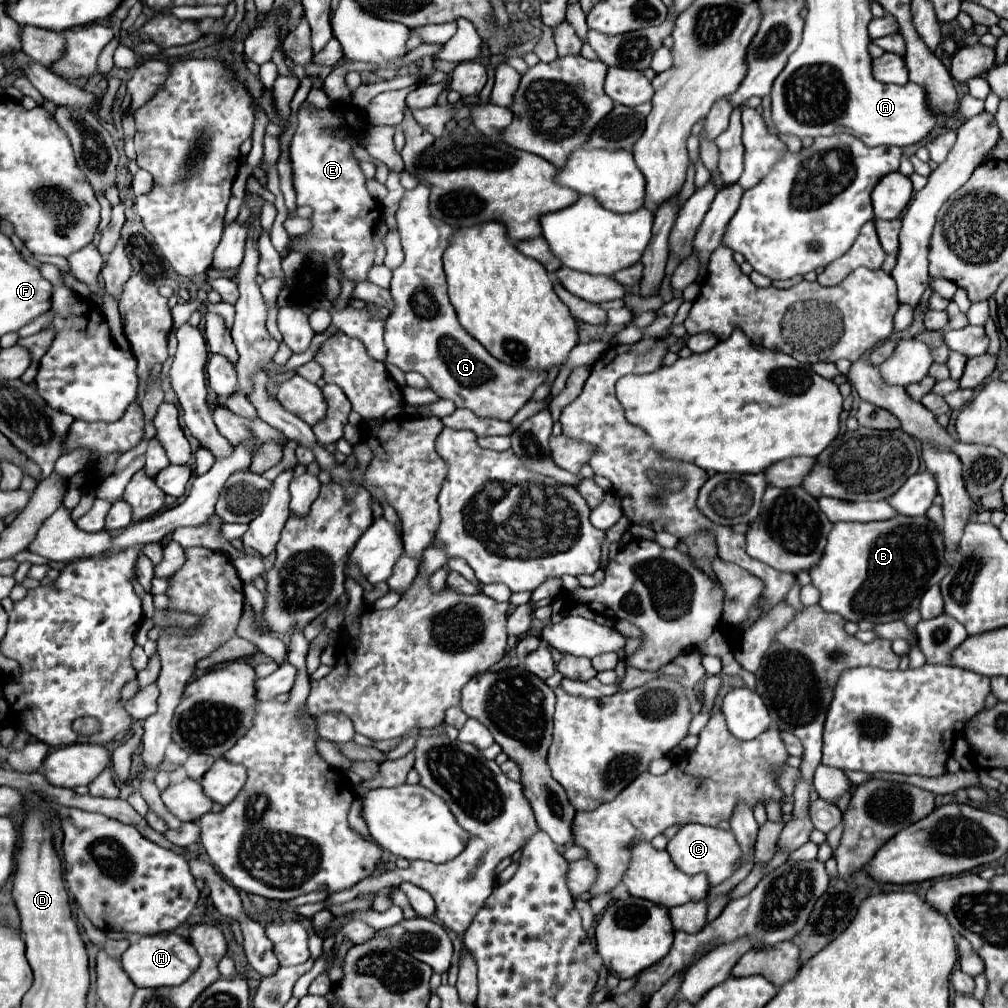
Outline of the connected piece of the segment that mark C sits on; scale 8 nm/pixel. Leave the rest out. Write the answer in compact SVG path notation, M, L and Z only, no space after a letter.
M686 824L678 830L678 834L668 842L666 848L672 856L672 862L676 864L678 870L684 874L700 874L704 872L708 876L710 886L718 886L724 880L728 880L740 866L740 856L742 848L738 846L734 834L730 830L722 828L712 828L704 824Z

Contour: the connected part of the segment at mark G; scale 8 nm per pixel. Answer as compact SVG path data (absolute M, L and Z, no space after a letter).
M418 184L414 190L404 192L396 212L406 258L392 276L396 308L388 316L384 332L388 360L404 372L420 372L430 388L440 398L452 400L456 408L468 408L480 418L510 420L532 398L536 386L540 386L548 374L544 370L514 368L500 362L460 326L446 294L446 276L442 270L442 252L454 228L430 216L428 196L430 188Z

